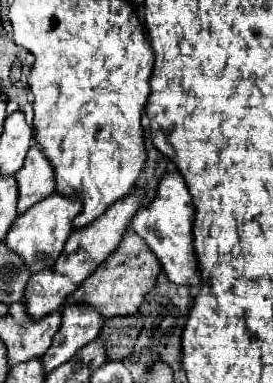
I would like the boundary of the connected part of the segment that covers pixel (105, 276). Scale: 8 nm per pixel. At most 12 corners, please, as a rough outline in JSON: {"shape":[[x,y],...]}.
{"shape":[[134,230],[68,298],[136,314],[160,270]]}

